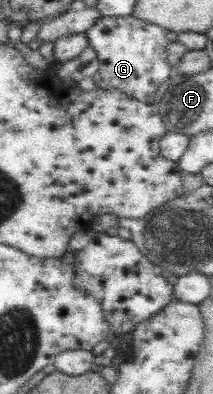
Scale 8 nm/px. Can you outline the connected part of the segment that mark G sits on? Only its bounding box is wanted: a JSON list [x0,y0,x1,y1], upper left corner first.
[84,16,173,104]

